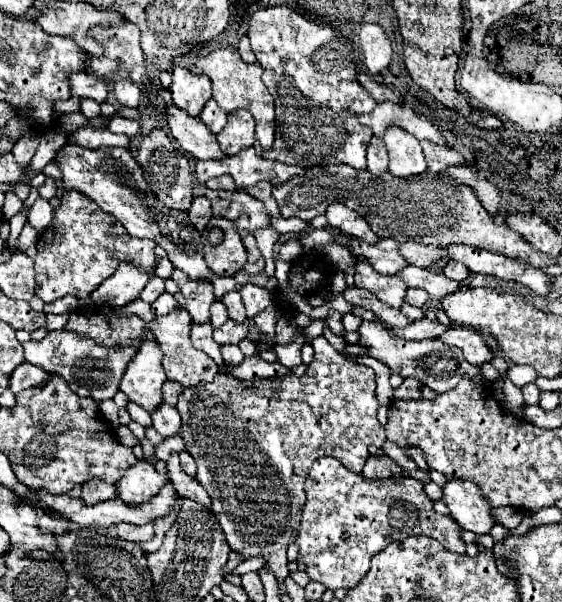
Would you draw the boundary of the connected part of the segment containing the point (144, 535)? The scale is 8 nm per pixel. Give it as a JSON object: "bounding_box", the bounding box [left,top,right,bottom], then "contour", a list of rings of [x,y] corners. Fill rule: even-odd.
{"bounding_box":[117,523,155,541],"contour":[[[119,523],[117,525],[117,537],[119,539],[125,539],[125,541],[149,541],[155,537],[155,531],[153,531],[153,523],[149,525],[131,525],[131,523]]]}

